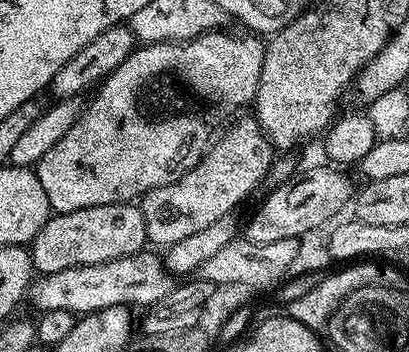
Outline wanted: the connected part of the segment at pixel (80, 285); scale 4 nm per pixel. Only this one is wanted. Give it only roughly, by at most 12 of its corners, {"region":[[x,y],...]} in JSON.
{"region":[[143,249],[34,277],[27,302],[78,316],[152,307],[175,282]]}

